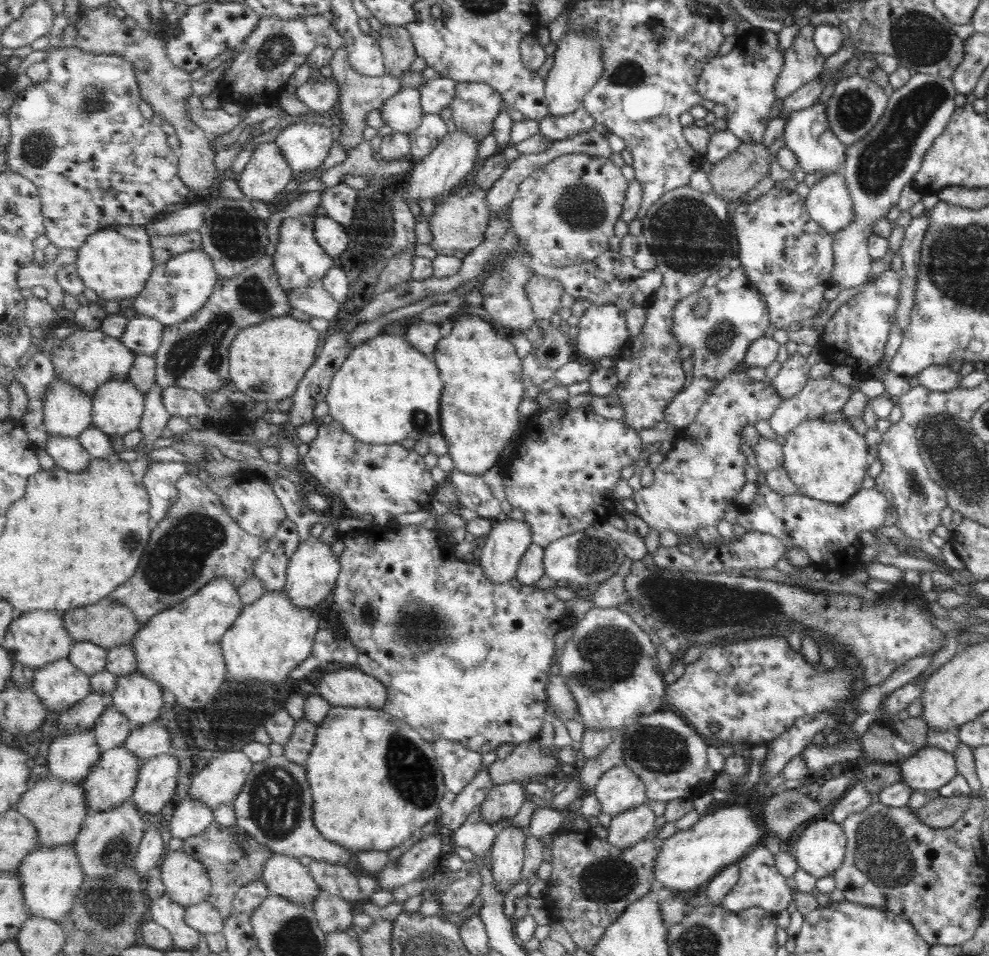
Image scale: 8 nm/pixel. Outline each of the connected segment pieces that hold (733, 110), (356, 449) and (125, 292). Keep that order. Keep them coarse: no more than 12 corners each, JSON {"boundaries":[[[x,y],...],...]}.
{"boundaries":[[[755,27],[704,64],[701,96],[726,129],[760,143],[783,62]],[[321,424],[306,471],[385,525],[430,510],[425,457]],[[146,225],[89,236],[78,274],[105,301],[134,300],[157,266]]]}

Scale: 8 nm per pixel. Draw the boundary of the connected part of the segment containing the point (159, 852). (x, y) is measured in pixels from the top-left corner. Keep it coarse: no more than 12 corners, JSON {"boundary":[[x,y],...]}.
{"boundary":[[157,828],[144,832],[133,865],[147,878],[160,867],[165,840]]}

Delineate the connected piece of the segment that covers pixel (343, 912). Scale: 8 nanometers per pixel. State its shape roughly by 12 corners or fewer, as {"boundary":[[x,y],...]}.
{"boundary":[[320,891],[313,907],[327,935],[353,931],[352,902]]}

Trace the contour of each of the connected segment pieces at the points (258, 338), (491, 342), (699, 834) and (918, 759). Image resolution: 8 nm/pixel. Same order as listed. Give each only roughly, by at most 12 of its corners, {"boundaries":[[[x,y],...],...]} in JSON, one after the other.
{"boundaries":[[[290,315],[244,328],[231,382],[276,406],[316,362],[319,332]],[[463,309],[432,357],[455,468],[481,476],[519,428],[517,348]],[[743,805],[704,813],[664,840],[665,892],[693,890],[759,840]],[[923,747],[900,763],[899,778],[928,793],[956,774],[954,757]]]}

